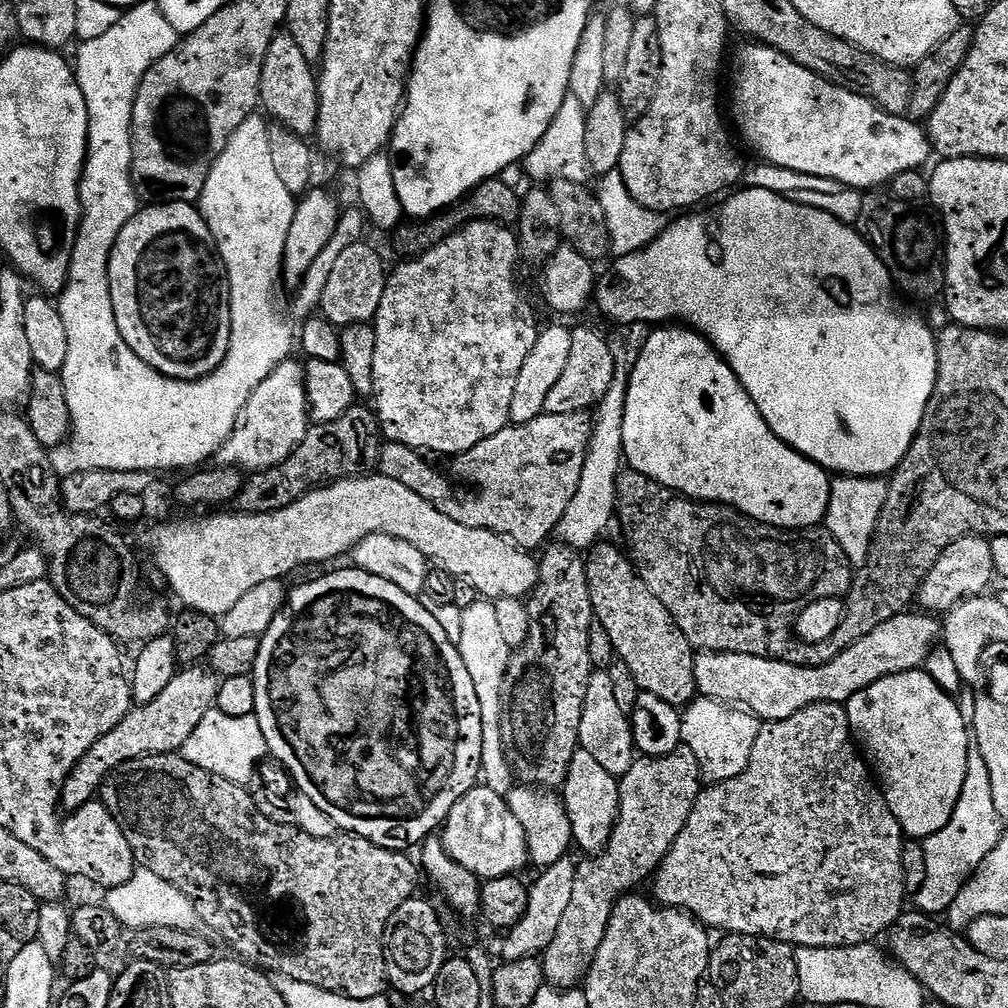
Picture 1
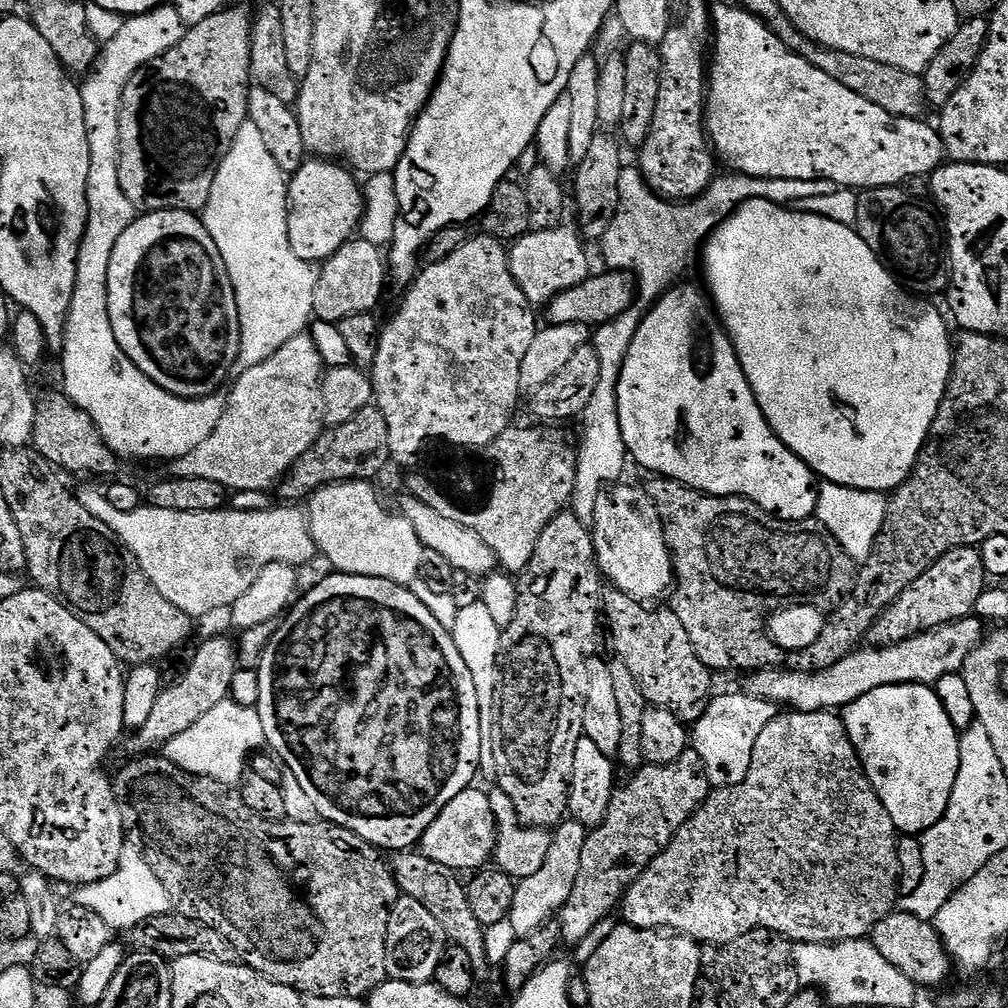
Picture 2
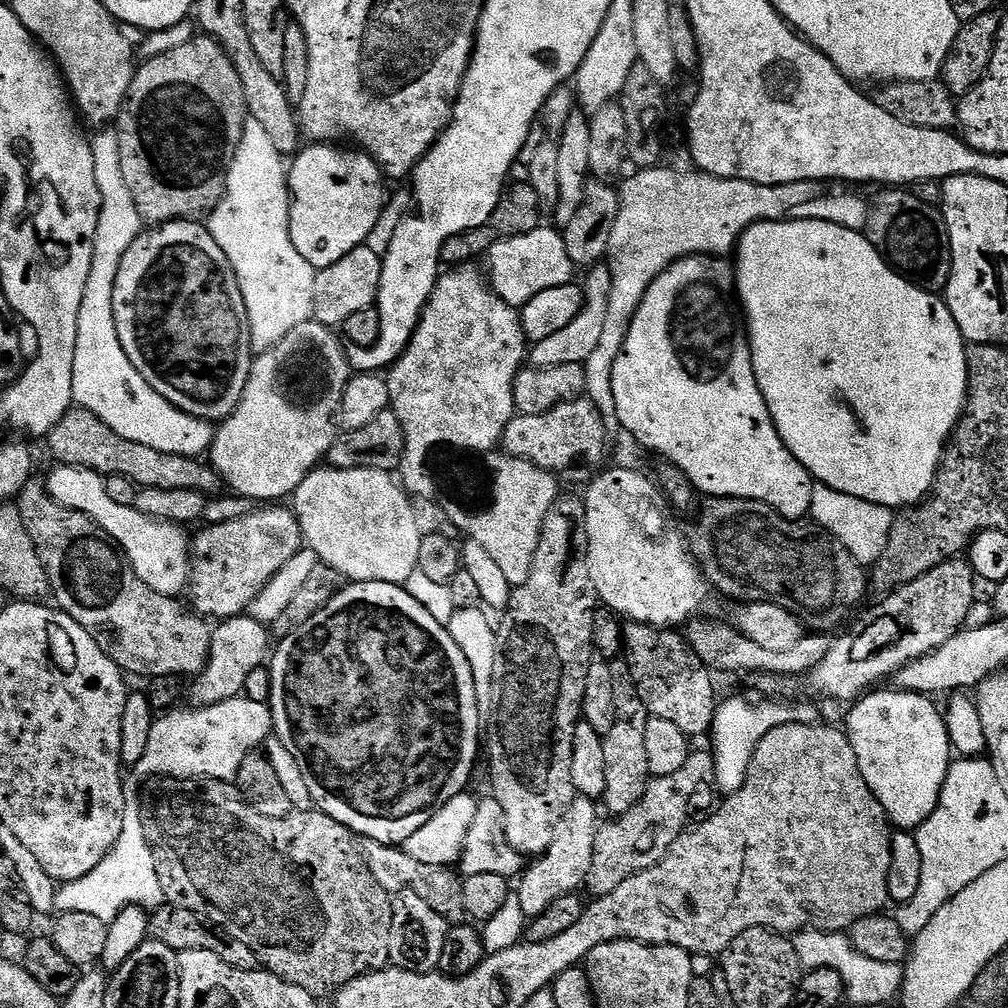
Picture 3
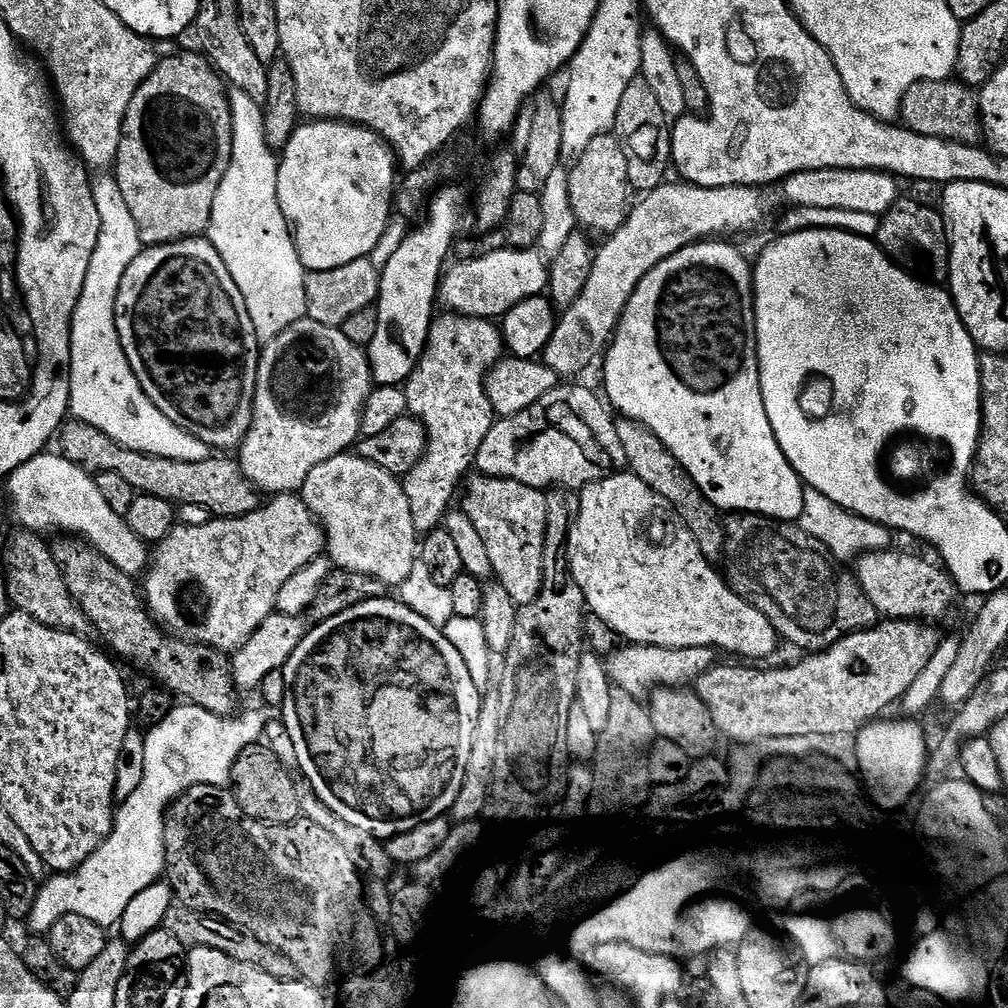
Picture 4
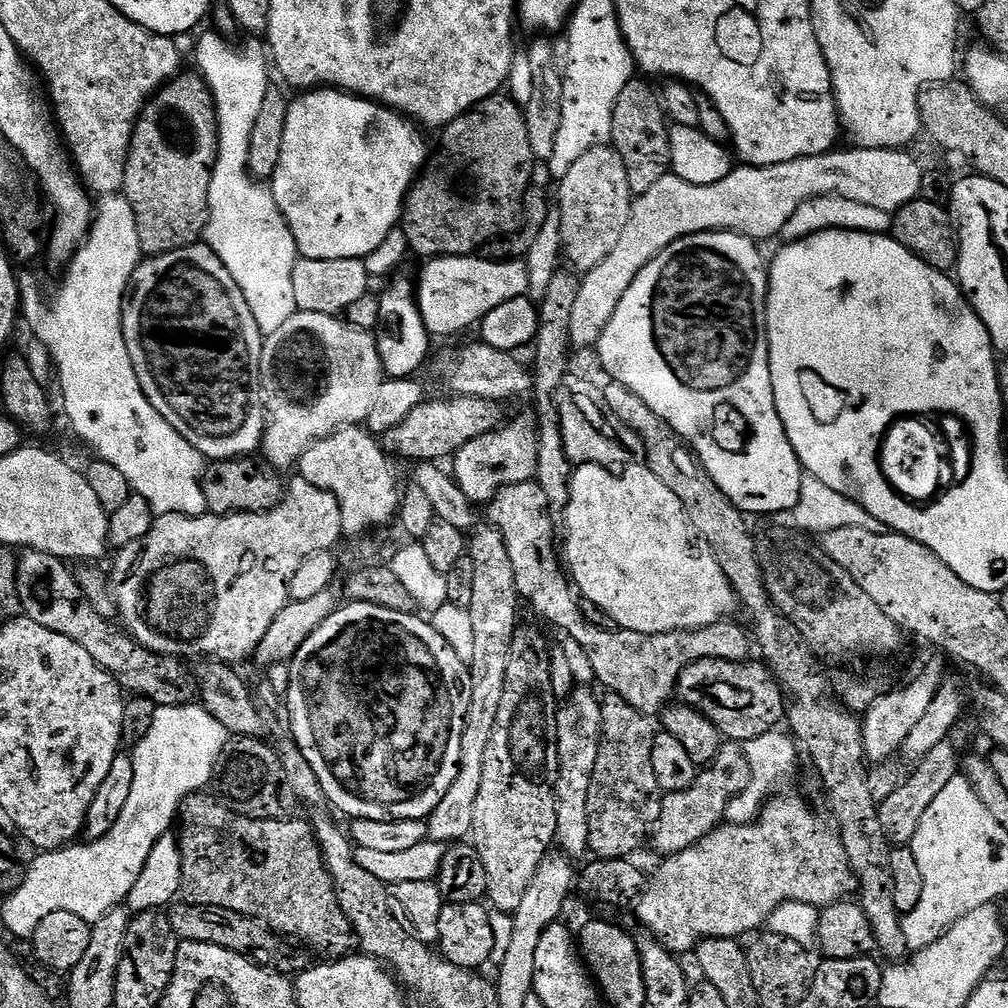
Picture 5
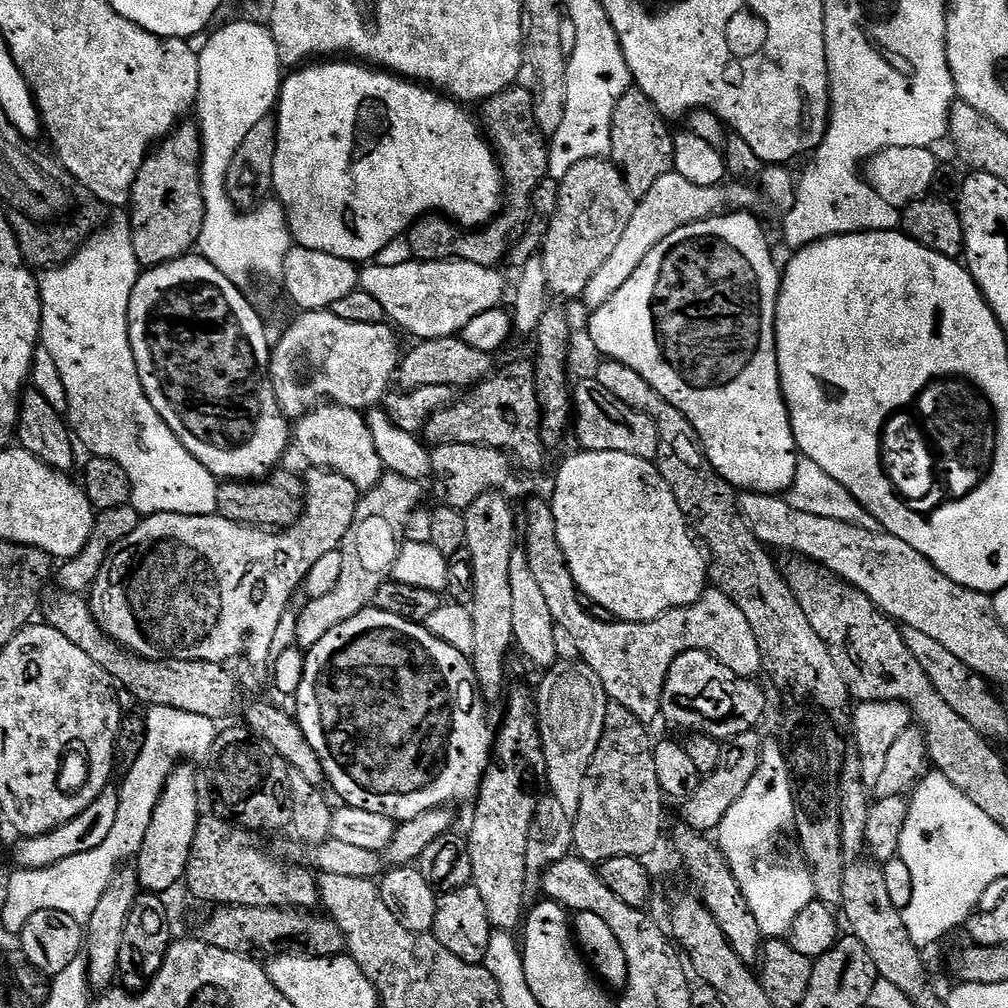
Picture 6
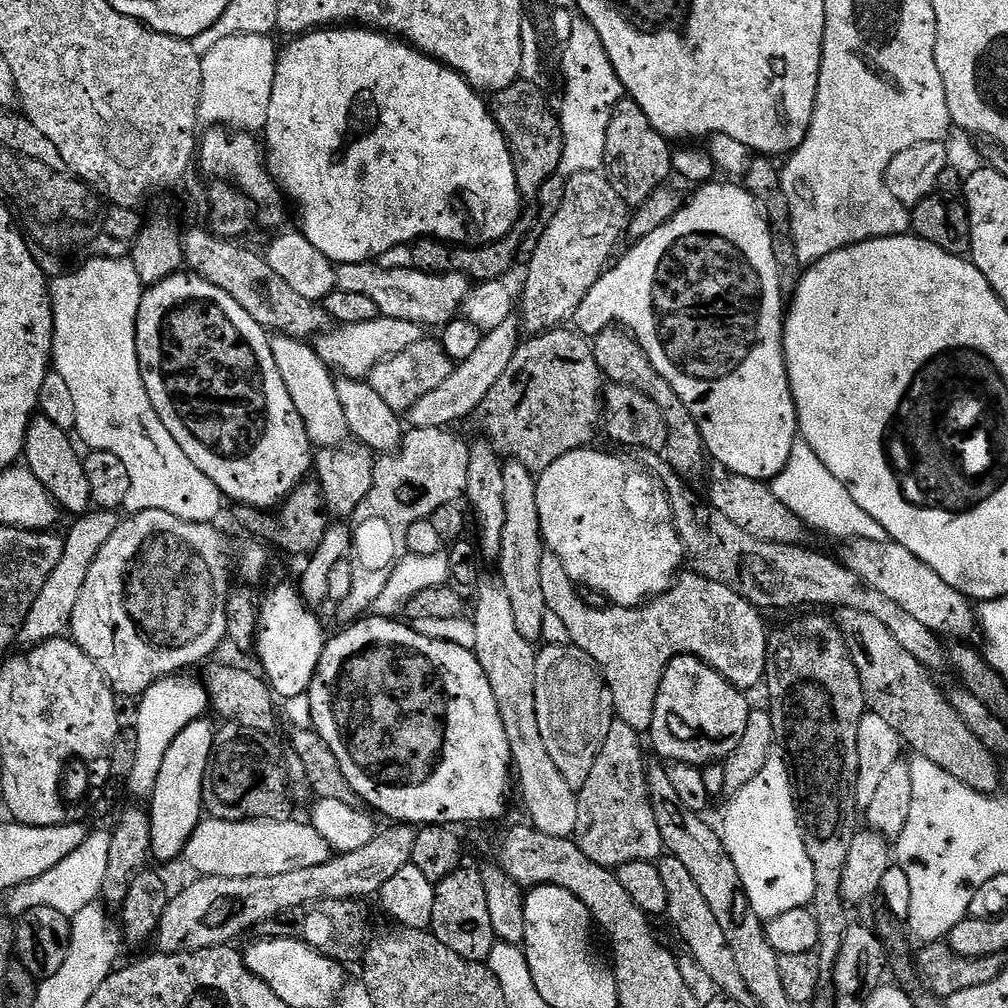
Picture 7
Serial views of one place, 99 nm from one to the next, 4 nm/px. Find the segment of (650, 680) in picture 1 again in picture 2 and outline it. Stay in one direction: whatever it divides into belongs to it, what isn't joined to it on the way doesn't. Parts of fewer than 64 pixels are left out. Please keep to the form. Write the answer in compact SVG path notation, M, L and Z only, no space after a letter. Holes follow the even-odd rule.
M617 590L609 591L605 591L602 596L602 616L606 621L606 632L608 628L609 634L612 635L612 644L616 647L615 655L630 666L630 671L638 682L647 705L670 710L679 720L683 720L685 725L695 724L698 718L702 718L713 695L712 678L714 676L698 658L693 643L690 642L690 634L686 634L682 622L678 622L678 614L674 614L671 610L651 612L651 607L645 606L625 593Z

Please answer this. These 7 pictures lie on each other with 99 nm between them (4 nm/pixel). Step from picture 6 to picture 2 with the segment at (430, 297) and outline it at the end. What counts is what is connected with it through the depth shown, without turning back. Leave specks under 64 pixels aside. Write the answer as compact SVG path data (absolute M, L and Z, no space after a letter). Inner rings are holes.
M557 226L555 228L533 230L511 245L508 261L510 262L510 270L514 274L514 282L518 282L522 294L526 294L526 298L533 306L548 305L555 296L578 286L583 280L587 280L590 275L588 256L584 253L585 241L575 227L564 227Z

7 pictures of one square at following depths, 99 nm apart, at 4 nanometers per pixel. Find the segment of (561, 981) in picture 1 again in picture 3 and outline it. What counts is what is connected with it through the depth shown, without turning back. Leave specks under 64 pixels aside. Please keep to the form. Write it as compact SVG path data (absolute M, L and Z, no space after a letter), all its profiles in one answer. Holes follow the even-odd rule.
M706 750L704 752L691 751L686 760L686 766L678 770L677 773L651 777L640 804L611 819L612 822L597 827L592 863L584 883L585 889L588 888L591 893L590 896L594 898L605 896L615 887L620 886L626 878L649 869L650 866L656 865L667 856L670 846L691 823L690 818L703 817L713 809L714 794L716 795L715 783L716 771L713 768L713 758L711 753Z

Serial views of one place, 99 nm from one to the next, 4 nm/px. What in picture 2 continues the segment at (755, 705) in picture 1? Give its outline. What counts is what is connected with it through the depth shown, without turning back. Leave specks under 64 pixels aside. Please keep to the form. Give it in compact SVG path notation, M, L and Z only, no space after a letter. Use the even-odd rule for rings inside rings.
M980 618L958 620L954 624L943 624L931 628L929 632L922 632L914 638L906 638L897 644L883 646L864 646L851 652L842 662L830 666L821 672L789 672L775 666L769 666L765 672L757 671L751 677L751 695L768 700L777 706L787 706L798 712L823 712L825 710L843 710L853 704L862 694L870 694L870 690L878 690L878 686L898 686L899 684L926 684L934 686L944 675L954 675L963 669L966 658L974 649L979 648L986 636L986 627Z

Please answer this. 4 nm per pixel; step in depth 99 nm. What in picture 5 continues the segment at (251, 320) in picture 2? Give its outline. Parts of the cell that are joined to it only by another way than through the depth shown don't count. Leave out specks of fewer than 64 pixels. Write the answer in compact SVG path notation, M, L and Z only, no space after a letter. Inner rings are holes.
M209 30L201 34L196 44L195 67L212 92L220 131L204 236L208 247L218 254L222 266L226 266L234 282L238 282L238 290L242 290L242 298L246 298L254 322L258 322L258 330L269 336L298 311L292 281L298 253L294 234L278 210L278 202L274 202L271 187L257 182L248 171L250 130L254 130L262 98L266 98L270 87L269 57L263 47L248 44L245 48L235 48L228 43L232 42L219 32Z

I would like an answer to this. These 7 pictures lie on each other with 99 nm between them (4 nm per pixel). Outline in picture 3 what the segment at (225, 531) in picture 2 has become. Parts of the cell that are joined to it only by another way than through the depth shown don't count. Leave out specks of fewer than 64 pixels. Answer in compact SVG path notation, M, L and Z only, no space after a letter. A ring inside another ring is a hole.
M53 467L46 479L48 495L62 506L86 514L116 541L124 559L150 590L163 596L179 597L189 587L190 536L179 524L144 516L134 506L118 506L106 494L105 477L85 468Z

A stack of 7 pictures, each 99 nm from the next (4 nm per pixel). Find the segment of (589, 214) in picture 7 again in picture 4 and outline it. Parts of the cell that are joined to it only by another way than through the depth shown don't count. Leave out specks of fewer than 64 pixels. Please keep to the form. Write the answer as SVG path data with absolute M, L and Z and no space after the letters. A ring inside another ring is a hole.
M605 134L594 138L590 146L580 156L575 157L571 165L568 181L570 182L570 200L574 206L577 225L581 229L611 234L623 226L630 211L628 192L628 159L626 148L619 136Z

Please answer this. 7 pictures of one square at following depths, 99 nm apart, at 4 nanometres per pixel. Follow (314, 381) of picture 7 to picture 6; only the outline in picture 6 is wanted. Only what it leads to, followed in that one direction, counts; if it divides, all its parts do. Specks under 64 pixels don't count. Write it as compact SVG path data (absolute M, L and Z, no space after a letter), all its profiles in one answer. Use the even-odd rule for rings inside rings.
M331 402L321 403L304 413L294 424L294 448L297 448L314 468L331 468L333 472L338 472L350 478L354 486L361 490L373 488L385 474L382 458L378 458L378 450L374 450L374 438L370 438L368 421L363 411L355 408L344 408L341 404Z

